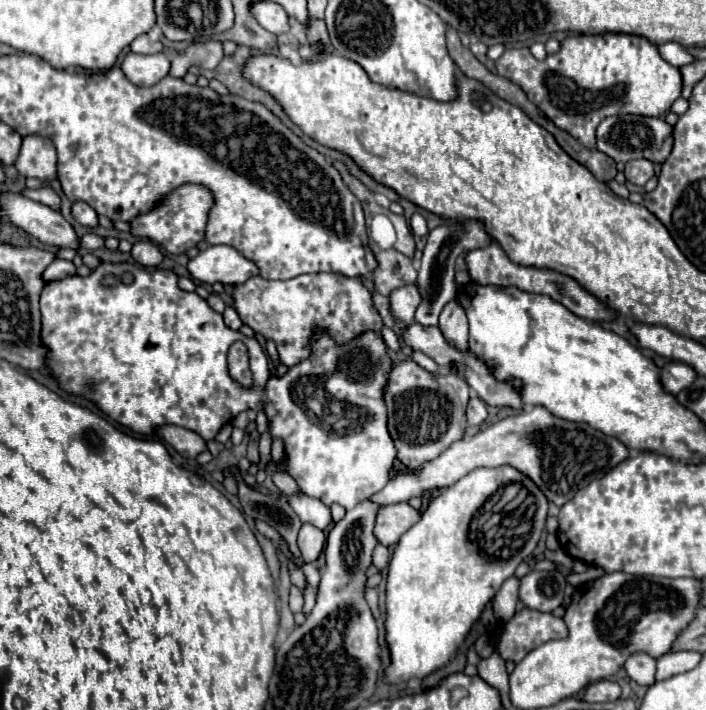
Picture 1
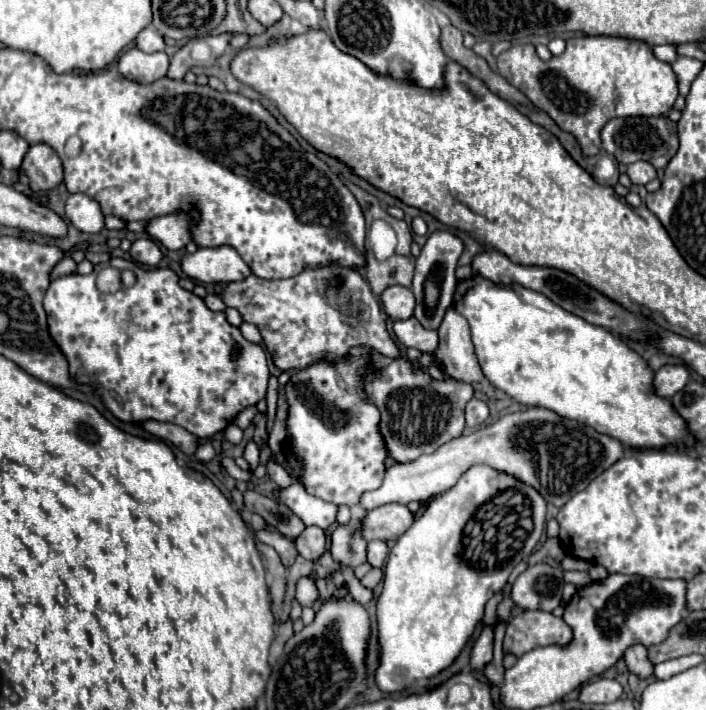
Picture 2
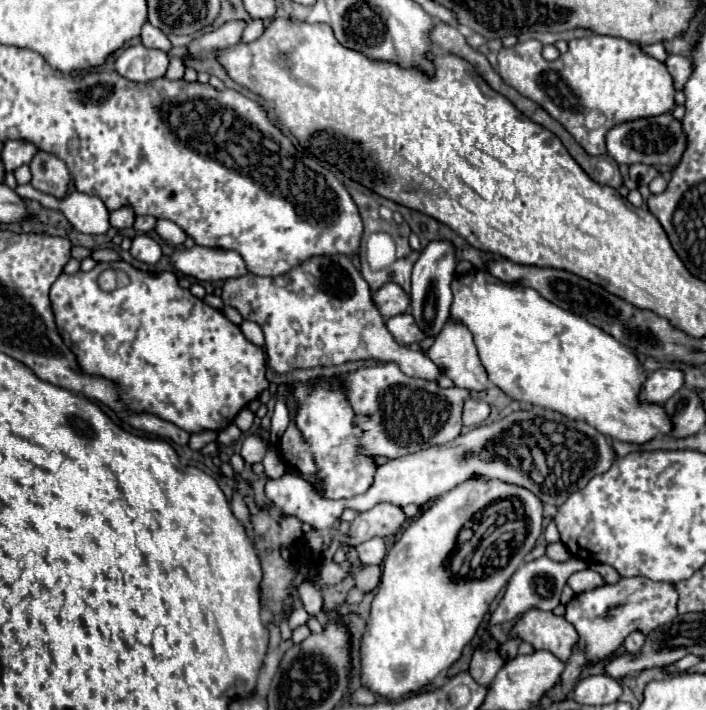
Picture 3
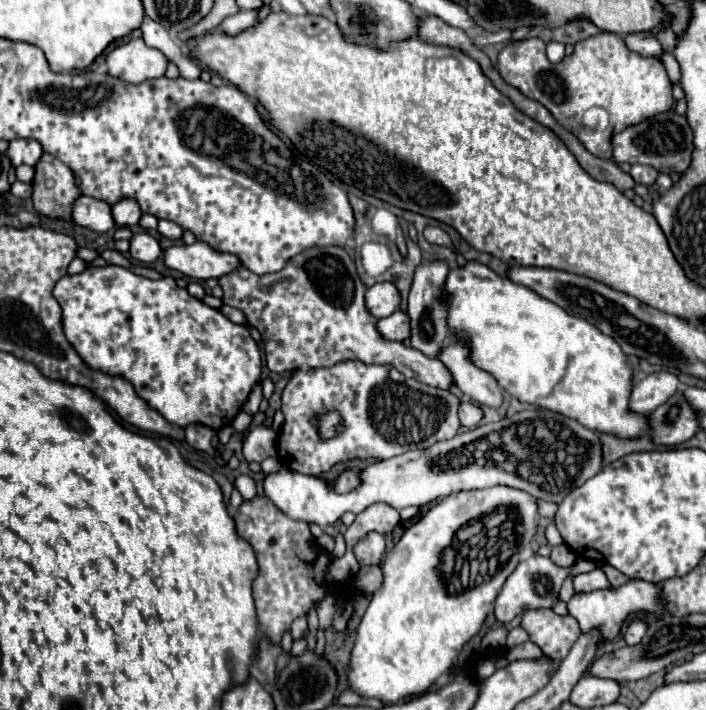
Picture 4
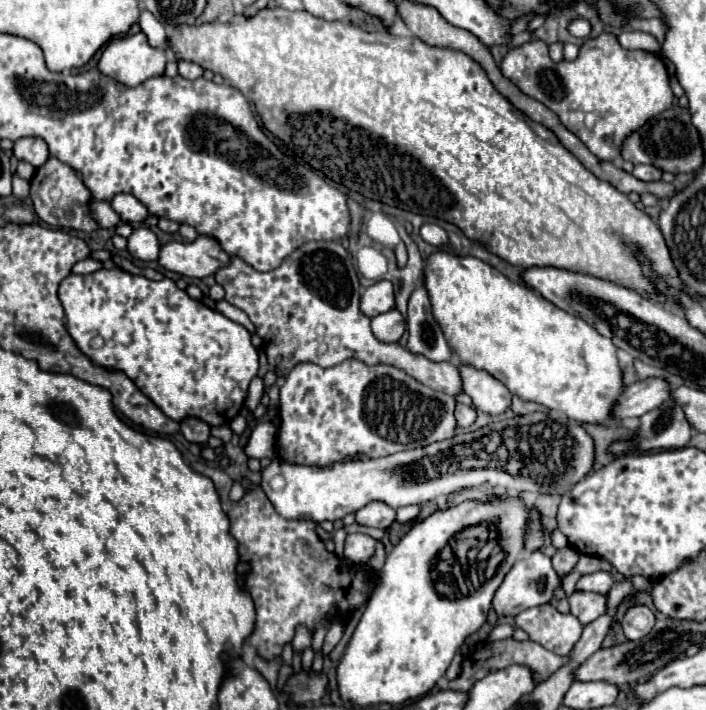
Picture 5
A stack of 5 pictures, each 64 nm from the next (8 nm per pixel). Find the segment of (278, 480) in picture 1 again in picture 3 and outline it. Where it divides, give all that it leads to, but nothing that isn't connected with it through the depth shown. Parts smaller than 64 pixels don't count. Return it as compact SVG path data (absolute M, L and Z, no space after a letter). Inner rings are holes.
M270 450L270 452L266 454L266 458L262 460L262 464L264 464L264 472L266 472L268 478L280 478L280 476L286 472L284 462L280 460L280 456L278 456L276 450Z

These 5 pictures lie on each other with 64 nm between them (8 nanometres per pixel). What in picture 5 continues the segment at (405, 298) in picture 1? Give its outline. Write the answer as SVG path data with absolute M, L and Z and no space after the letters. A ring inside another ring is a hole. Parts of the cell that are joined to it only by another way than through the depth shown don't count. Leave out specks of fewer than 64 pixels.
M380 280L372 286L368 286L360 296L360 310L368 318L388 312L394 308L394 292L392 284L388 280Z

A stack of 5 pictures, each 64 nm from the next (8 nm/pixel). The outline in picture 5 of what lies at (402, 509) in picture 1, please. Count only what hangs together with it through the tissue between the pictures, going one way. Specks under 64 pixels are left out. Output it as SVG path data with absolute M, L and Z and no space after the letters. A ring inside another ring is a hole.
M368 502L356 512L356 522L362 526L374 526L386 530L396 520L396 512L384 502Z

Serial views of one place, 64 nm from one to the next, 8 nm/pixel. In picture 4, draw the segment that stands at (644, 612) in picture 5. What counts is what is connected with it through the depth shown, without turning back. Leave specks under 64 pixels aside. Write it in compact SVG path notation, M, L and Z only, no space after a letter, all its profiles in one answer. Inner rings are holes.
M630 618L630 622L624 628L624 640L626 640L626 644L630 644L630 646L638 644L644 638L646 630L648 630L648 622L644 618Z

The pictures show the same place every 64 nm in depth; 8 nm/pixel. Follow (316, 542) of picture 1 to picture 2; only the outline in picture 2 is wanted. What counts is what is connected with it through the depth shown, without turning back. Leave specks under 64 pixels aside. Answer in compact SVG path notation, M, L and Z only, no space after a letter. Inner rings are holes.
M308 526L298 538L296 538L296 550L306 560L318 560L326 550L326 534L324 530L316 526Z

